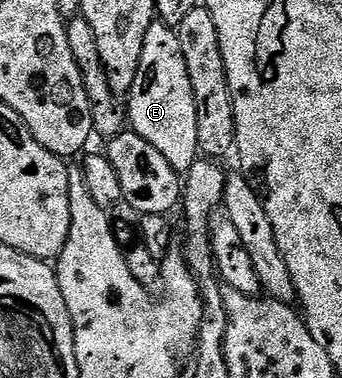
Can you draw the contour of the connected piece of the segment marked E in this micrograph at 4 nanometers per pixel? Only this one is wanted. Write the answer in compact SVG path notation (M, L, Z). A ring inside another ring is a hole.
M159 20L150 24L144 36L132 90L126 96L127 121L131 131L160 151L179 174L190 172L200 158L196 125L198 107L179 36L171 25Z

